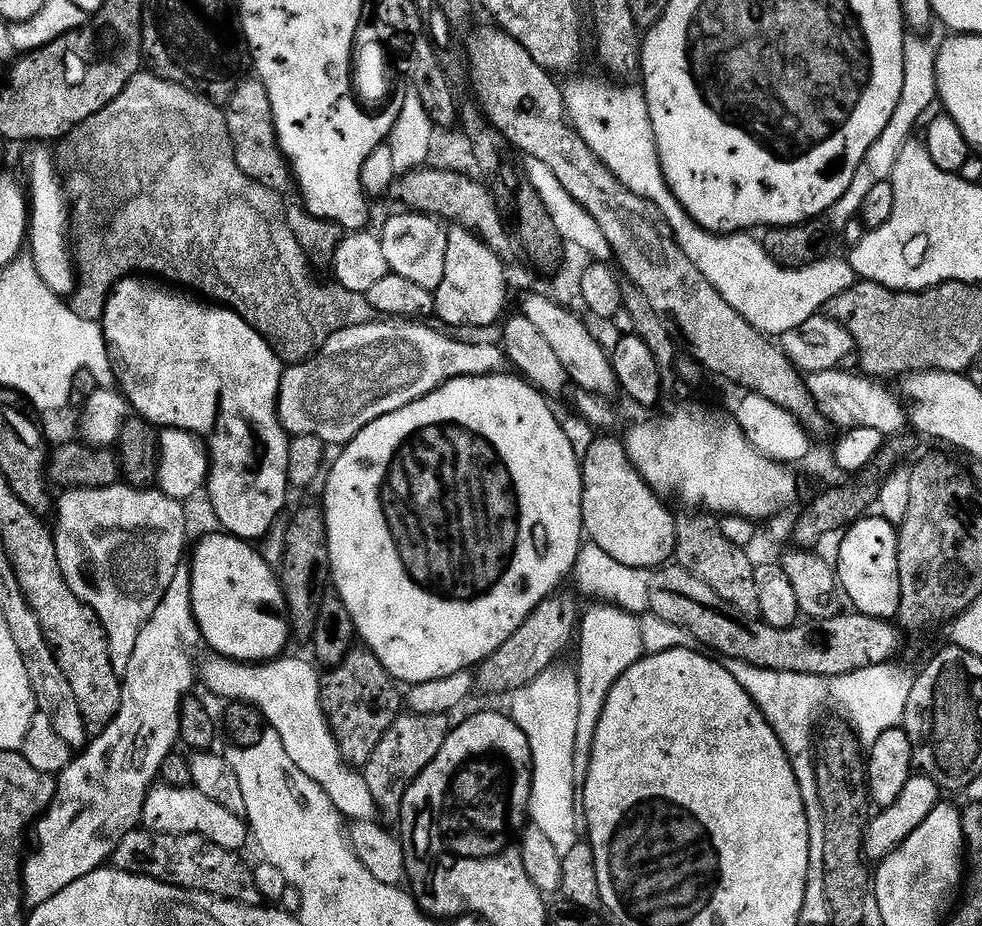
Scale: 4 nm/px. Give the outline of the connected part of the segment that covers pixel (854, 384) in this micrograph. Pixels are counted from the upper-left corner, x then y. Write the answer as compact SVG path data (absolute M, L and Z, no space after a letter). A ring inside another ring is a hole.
M837 366L807 373L806 387L817 408L831 423L833 420L834 423L841 424L840 428L844 430L870 427L883 434L899 433L905 427L903 424L906 424L905 409L900 409L901 401L895 395L892 397L890 393L883 392L876 385L879 383L873 382L867 375L857 374L855 371L843 372L844 370Z

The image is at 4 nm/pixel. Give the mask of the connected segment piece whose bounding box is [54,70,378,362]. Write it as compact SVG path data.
M151 70L136 72L130 78L130 82L126 82L126 86L122 86L122 90L109 104L102 106L102 110L90 114L90 118L75 124L70 131L64 133L62 139L57 143L61 144L54 148L55 159L66 177L66 192L76 192L76 194L94 192L94 196L98 196L98 204L108 206L106 210L98 210L98 214L96 214L96 228L102 228L102 232L70 232L70 251L76 273L76 287L70 293L70 307L74 310L74 314L78 314L78 318L99 321L104 315L108 293L116 283L133 274L157 272L158 275L173 280L173 282L168 281L173 285L195 290L201 297L232 309L261 338L271 344L276 355L284 362L307 360L312 353L323 346L326 338L330 338L330 334L350 326L369 324L371 320L377 319L378 313L374 310L374 306L370 306L365 293L345 292L343 288L333 286L331 283L329 283L330 285L315 284L312 281L312 276L308 273L309 265L305 263L306 257L300 251L298 240L294 238L293 225L288 222L288 216L284 213L284 204L280 201L283 200L281 193L262 186L262 182L254 182L254 178L250 178L246 174L242 174L242 170L238 170L238 162L234 162L234 150L230 142L230 134L226 130L226 118L223 111L217 105L211 104L207 96L199 91L191 92L190 89L183 88L184 86L183 83L174 80L164 80Z

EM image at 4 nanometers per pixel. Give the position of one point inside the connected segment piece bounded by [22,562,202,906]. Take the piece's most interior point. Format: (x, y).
(99, 794)

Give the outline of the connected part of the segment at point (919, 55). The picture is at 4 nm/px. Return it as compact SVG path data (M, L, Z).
M933 22L923 29L922 34L908 34L904 37L904 65L902 66L902 90L898 94L898 103L894 106L886 126L882 126L882 134L870 142L870 150L866 150L863 171L868 171L869 181L892 179L894 162L898 162L898 153L908 143L912 132L921 123L922 117L929 111L928 107L937 103L936 95L936 52L946 35L939 23Z

